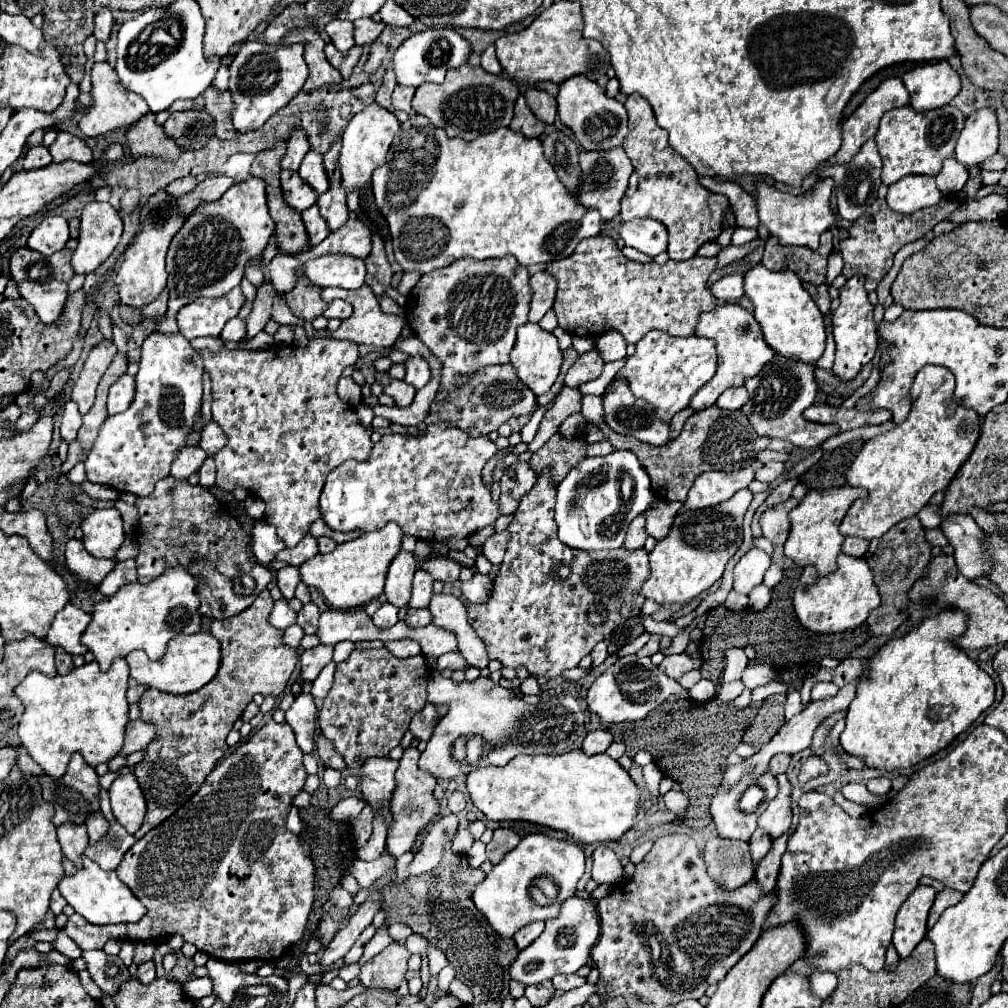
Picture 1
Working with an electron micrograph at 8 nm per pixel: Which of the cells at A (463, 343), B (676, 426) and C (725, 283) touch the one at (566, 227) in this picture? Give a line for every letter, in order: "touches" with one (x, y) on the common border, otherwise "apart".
A: touches (478, 259)
B: apart
C: apart

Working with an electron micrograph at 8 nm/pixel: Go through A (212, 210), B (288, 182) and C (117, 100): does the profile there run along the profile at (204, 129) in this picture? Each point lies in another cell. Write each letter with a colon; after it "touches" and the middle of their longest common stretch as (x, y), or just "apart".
A: apart
B: apart
C: apart

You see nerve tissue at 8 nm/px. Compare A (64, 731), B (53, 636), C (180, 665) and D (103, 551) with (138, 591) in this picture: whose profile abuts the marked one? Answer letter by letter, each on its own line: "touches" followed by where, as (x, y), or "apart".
A: touches (109, 666)
B: touches (83, 634)
C: touches (166, 647)
D: apart

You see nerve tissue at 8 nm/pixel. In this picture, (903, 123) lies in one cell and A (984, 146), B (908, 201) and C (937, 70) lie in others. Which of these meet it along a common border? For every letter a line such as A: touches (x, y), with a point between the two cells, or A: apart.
A: touches (959, 135)
B: touches (914, 174)
C: touches (928, 109)

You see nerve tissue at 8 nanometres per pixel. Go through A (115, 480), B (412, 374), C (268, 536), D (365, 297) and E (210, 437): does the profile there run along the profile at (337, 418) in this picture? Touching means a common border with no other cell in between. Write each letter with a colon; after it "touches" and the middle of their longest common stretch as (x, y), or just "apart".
A: touches (202, 361)
B: apart
C: touches (275, 532)
D: touches (345, 339)
E: touches (224, 432)

